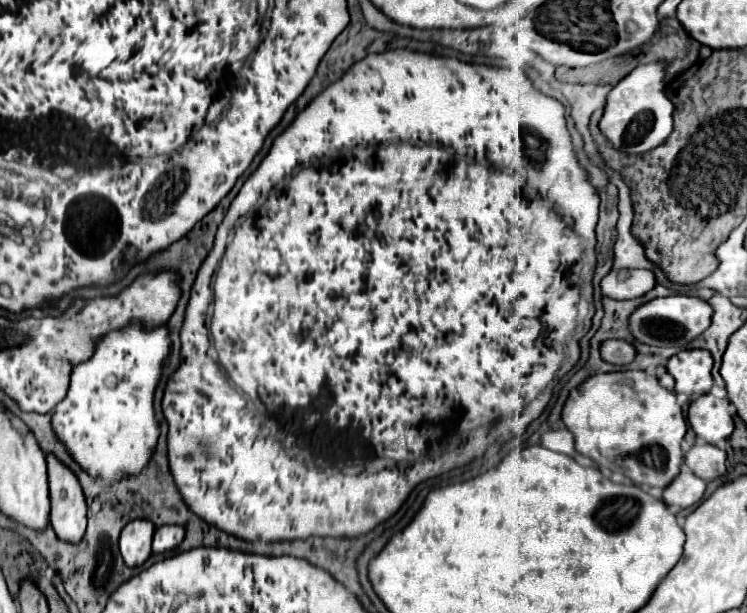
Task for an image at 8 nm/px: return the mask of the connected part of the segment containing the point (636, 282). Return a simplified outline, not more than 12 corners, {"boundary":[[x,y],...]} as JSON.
{"boundary":[[612,270],[600,286],[608,298],[640,298],[656,286],[652,270]]}

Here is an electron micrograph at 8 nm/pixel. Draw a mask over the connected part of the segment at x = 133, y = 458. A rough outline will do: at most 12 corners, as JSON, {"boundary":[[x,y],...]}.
{"boundary":[[138,322],[72,368],[52,426],[106,482],[160,436],[152,400],[170,338]]}

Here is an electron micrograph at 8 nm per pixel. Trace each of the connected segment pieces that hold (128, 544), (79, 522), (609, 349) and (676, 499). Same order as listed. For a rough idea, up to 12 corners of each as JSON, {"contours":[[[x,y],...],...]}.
{"contours":[[[132,520],[120,534],[126,566],[150,556],[154,524]],[[46,454],[50,524],[78,544],[86,500],[76,474]],[[626,340],[602,344],[602,358],[610,364],[630,364],[636,348]],[[680,472],[664,490],[668,506],[688,508],[704,496],[706,482]]]}

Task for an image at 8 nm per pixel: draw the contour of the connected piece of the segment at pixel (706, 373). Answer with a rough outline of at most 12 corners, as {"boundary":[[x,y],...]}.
{"boundary":[[682,350],[668,360],[676,392],[708,394],[712,356]]}

